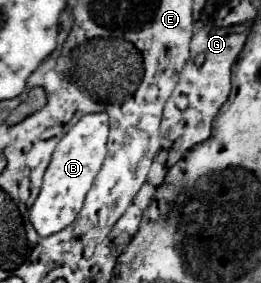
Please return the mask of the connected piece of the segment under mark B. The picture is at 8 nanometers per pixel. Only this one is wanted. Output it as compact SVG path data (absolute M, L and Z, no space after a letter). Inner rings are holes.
M88 113L84 115L58 143L52 161L44 175L44 185L38 199L30 209L30 223L38 235L48 237L64 227L68 227L82 209L84 197L90 191L94 177L98 175L102 161L106 157L106 139L108 139L108 113Z

